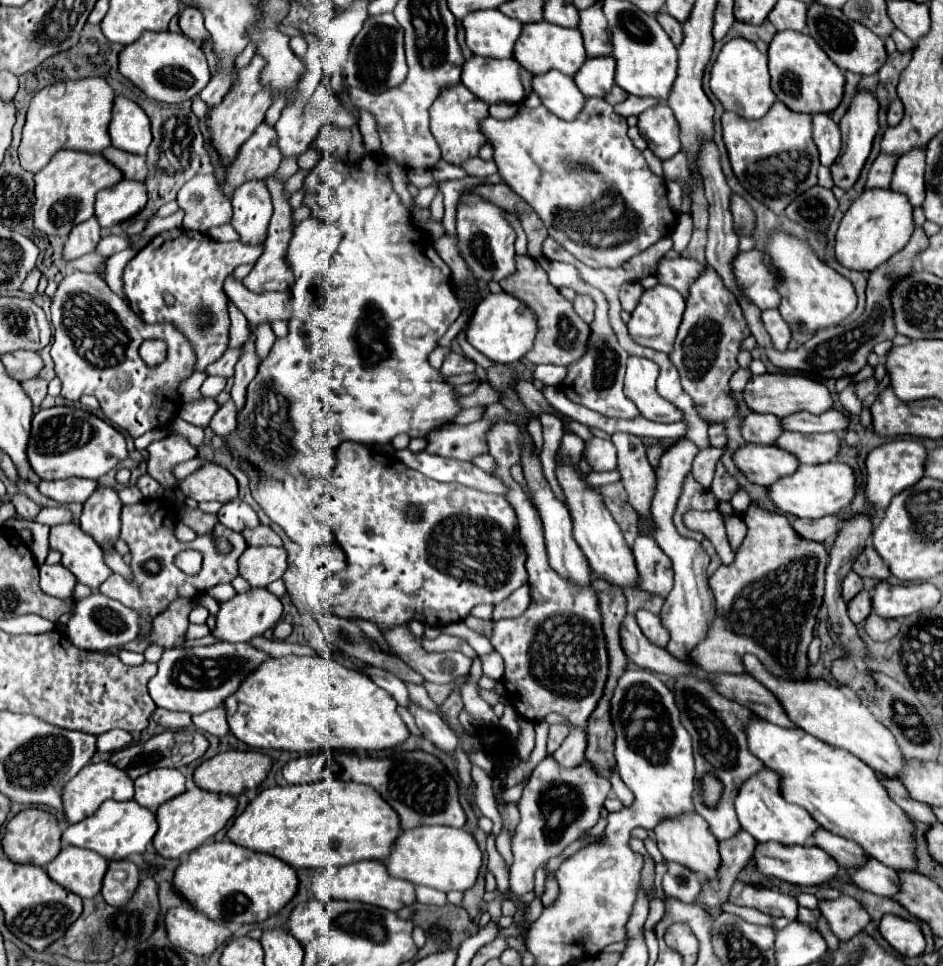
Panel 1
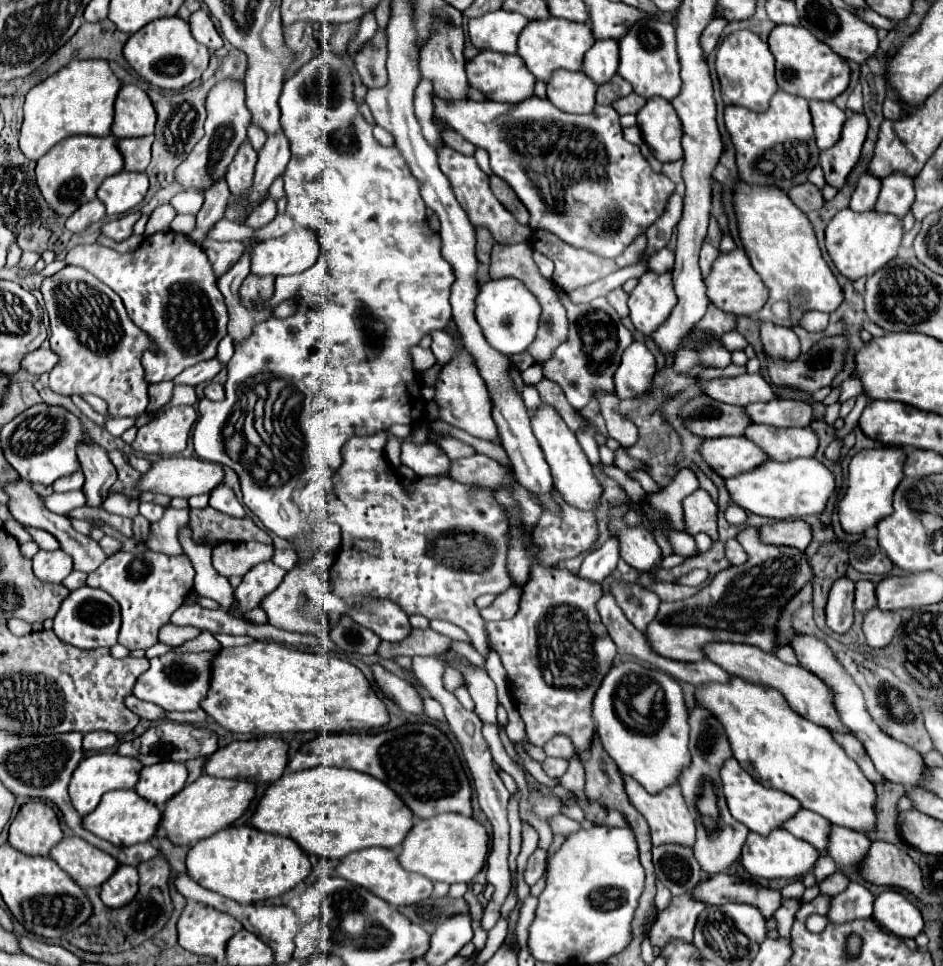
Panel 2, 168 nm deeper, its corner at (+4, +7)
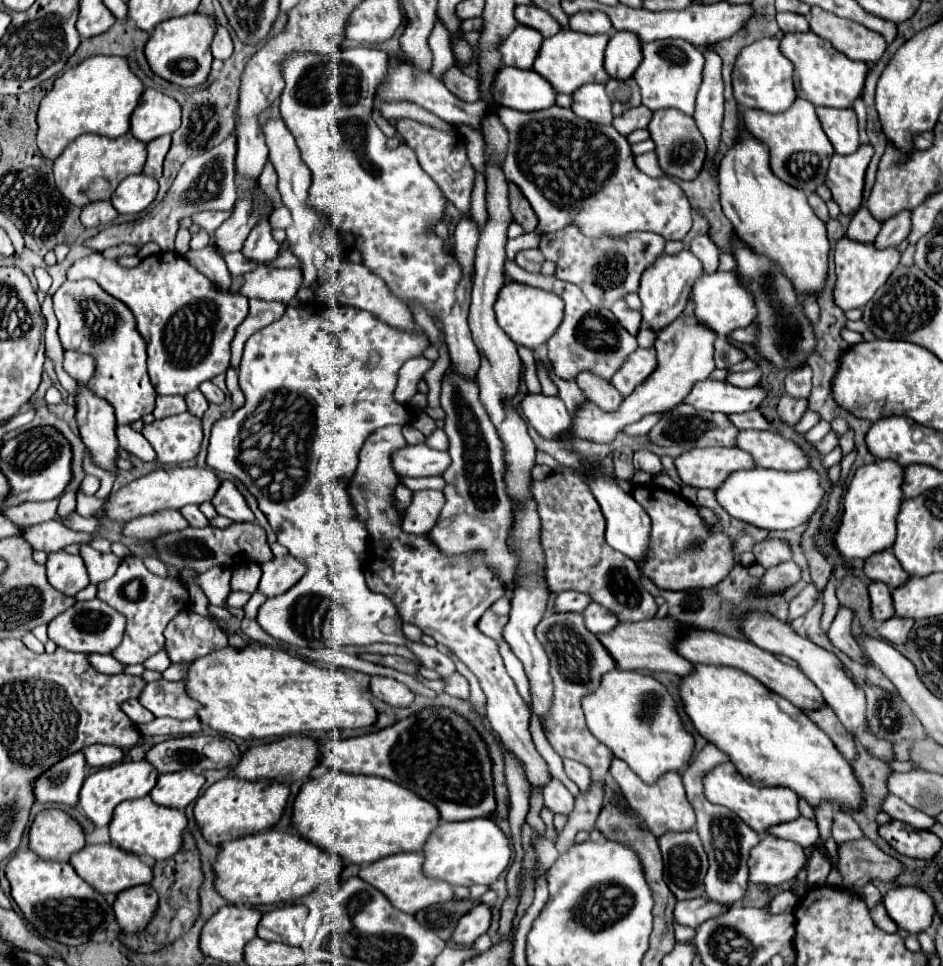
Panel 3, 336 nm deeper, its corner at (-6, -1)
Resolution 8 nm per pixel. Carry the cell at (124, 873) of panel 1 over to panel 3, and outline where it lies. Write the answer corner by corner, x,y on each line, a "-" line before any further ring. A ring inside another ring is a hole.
149,884
119,892
113,910
121,932
141,934
141,930
145,930
145,924
153,920
153,914
157,912
157,902
157,892

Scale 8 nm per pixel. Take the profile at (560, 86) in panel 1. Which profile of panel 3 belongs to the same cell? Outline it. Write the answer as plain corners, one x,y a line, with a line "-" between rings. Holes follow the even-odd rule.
587,84
581,86
573,94
573,112
587,122
593,124
611,124
613,114
611,114
611,102
609,96
605,94
603,84

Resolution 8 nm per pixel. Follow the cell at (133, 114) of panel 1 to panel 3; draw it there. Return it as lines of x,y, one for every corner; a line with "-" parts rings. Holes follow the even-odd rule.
147,88
131,116
131,132
141,142
151,142
163,134
171,134
181,124
181,106
175,98

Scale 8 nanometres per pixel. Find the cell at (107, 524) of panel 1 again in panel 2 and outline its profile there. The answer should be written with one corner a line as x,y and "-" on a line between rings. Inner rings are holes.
99,444
79,446
79,462
85,474
83,492
87,498
87,506
101,508
105,496
109,494
109,488
117,480
117,470

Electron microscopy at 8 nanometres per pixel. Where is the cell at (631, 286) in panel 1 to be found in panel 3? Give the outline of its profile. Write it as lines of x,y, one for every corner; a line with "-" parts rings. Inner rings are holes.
617,300
611,308
611,312
615,314
615,318
621,322
621,326
625,326
625,330
629,330
629,334
637,336
639,332
639,324
641,324
641,314
631,310
625,300

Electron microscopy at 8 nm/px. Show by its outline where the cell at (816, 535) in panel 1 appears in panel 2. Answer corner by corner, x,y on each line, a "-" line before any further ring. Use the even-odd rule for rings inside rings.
779,520
761,528
763,542
771,542
775,546
785,544
799,550
805,550
813,538
811,526
805,520

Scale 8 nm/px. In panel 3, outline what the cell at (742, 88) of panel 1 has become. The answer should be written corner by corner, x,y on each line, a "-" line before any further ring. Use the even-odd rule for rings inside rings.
761,38
741,50
733,68
733,94
743,108
759,108
765,112
783,112
795,102
793,64
781,54
777,38

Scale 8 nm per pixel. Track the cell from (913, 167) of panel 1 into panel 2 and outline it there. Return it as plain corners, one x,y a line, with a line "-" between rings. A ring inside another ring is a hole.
891,174
891,178
883,178
883,188
875,204
875,210
891,212
901,218
909,212
913,200
915,200
913,178
907,178
905,174

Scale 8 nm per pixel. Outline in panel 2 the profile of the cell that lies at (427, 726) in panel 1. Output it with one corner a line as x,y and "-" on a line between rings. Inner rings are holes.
373,664
371,668
373,668
373,676
375,676
379,688
385,692
387,698
397,702
405,712
423,714
423,698
419,696
419,692
407,680
387,672
379,664

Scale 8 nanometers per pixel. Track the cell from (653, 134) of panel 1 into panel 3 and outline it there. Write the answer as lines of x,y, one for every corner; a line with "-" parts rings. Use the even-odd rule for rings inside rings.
657,110
653,112
653,118
649,122
649,132
651,140
655,142
655,154
665,176
695,180
705,162
705,140
701,138
701,132
697,130
693,118
681,114
679,110

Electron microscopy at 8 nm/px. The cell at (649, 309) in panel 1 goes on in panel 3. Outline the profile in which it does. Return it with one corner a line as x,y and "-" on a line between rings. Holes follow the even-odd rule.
681,250
679,254
661,254
661,258
657,258
657,262
653,262
653,266
649,266
649,270
645,270
645,274
641,276
641,286
637,290
643,302
641,310
643,322
653,330
669,326
685,310
691,286
701,276
703,276
701,260
695,254
691,254
691,250

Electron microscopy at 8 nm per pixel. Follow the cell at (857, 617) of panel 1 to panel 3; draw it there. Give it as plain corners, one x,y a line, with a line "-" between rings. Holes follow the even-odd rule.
871,582
869,584
869,596
871,596
871,612
873,612
873,618
875,618
877,624
881,624
881,622
895,616
891,592
885,584

